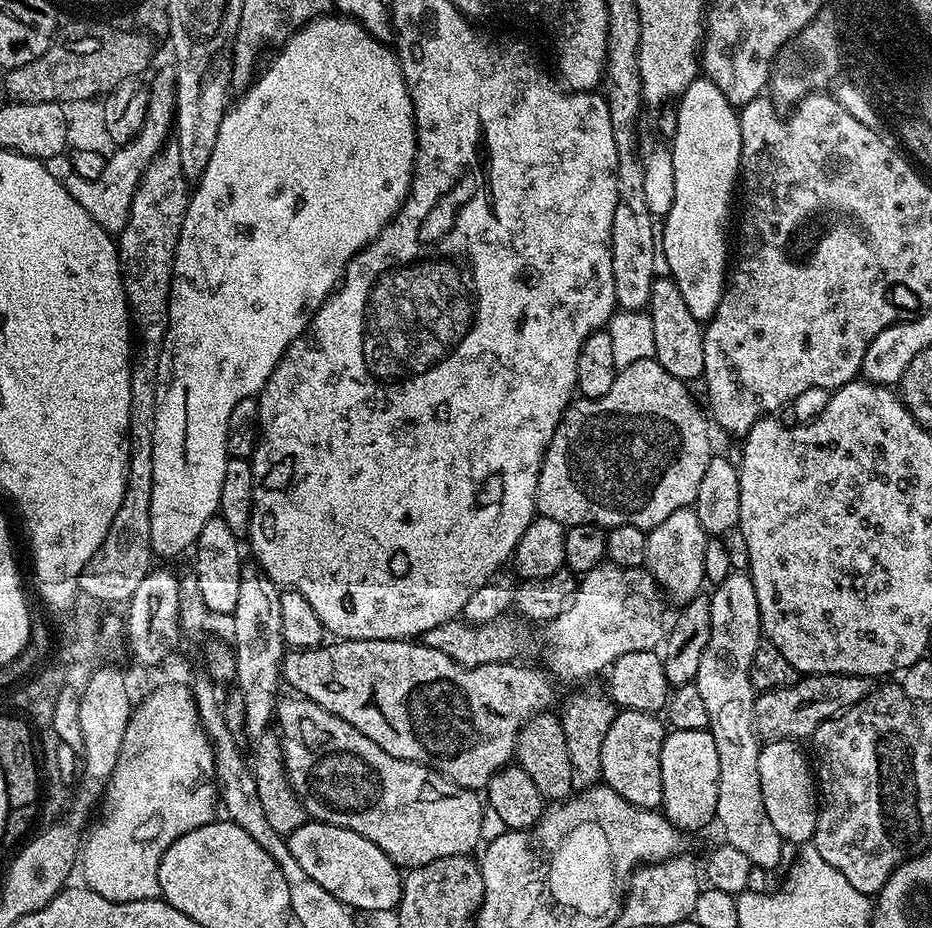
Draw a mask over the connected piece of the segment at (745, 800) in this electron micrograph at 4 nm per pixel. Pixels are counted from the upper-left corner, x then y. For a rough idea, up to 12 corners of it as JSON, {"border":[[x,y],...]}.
{"border":[[747,571],[711,591],[694,683],[718,746],[723,839],[772,870],[774,830],[758,758],[762,642]]}

